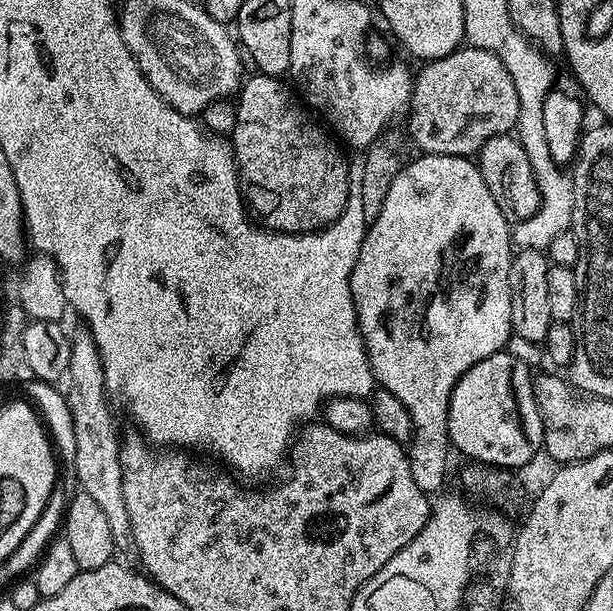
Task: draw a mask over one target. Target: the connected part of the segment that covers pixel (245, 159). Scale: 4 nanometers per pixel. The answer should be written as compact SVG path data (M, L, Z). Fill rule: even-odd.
M259 72L253 76L243 80L236 94L234 110L236 123L232 148L234 160L238 162L238 186L242 189L242 200L253 220L271 233L316 233L331 225L344 211L350 194L351 166L346 165L345 155L338 150L339 142L307 112L303 102L295 96L289 84L285 85L282 77L270 77Z

